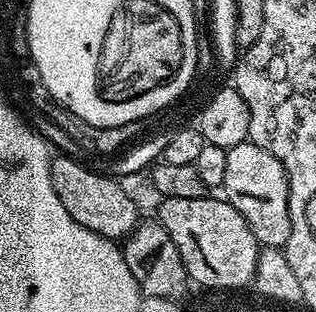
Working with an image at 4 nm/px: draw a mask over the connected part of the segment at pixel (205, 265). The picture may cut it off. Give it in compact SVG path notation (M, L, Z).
M206 194L199 198L164 198L160 201L155 212L156 219L161 221L161 225L171 234L171 242L179 246L179 258L183 258L185 273L189 275L190 281L195 285L202 284L207 290L235 290L231 288L249 288L253 283L255 274L255 262L259 245L255 234L247 226L243 214L235 210L229 201L224 198L212 200L212 195Z

